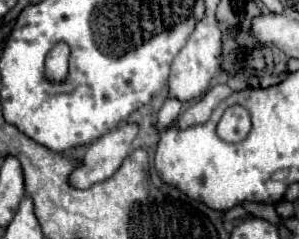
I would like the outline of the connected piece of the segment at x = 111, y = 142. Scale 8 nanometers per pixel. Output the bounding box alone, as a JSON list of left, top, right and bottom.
[71,124,135,188]

